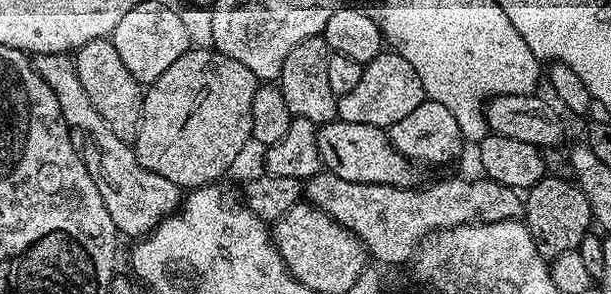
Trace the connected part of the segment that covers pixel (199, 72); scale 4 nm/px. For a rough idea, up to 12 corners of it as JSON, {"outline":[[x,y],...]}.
{"outline":[[189,48],[144,90],[142,168],[219,183],[252,137],[258,79]]}

